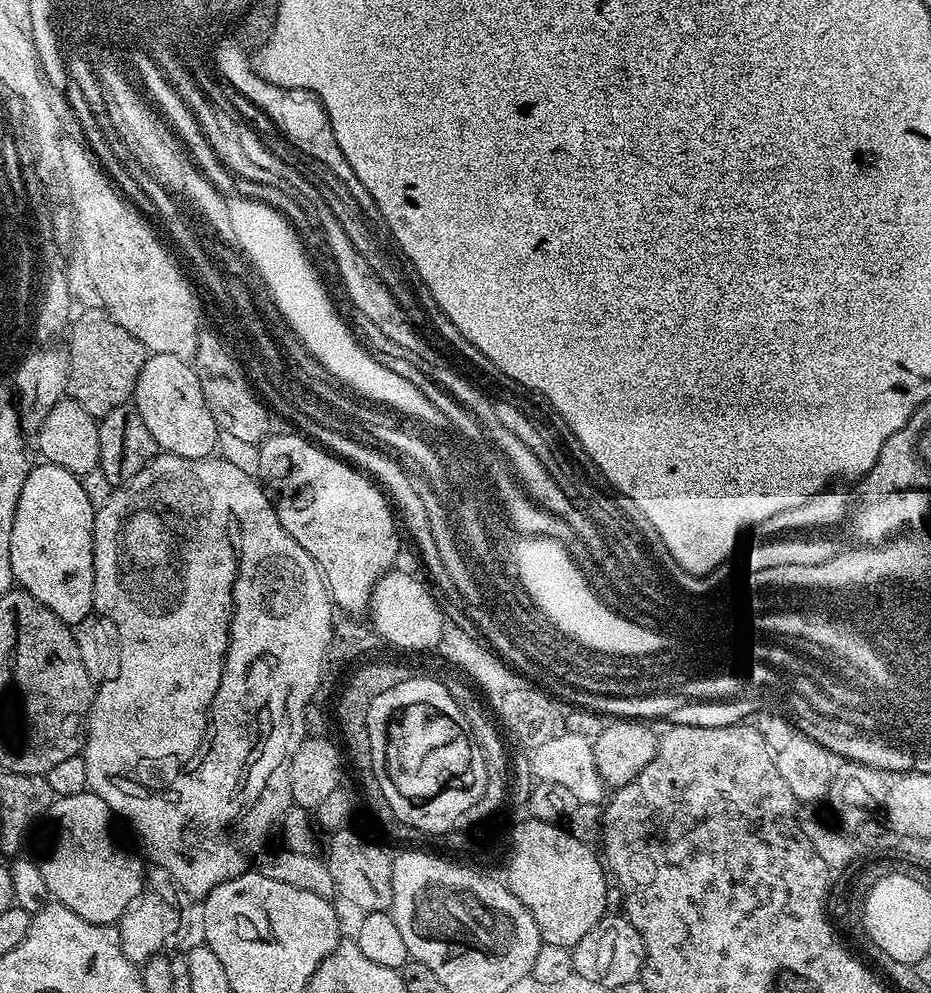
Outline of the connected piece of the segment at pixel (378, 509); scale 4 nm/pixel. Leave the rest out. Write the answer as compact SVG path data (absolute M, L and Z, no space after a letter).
M269 435L268 439L260 441L258 445L258 451L260 451L260 472L258 471L258 476L270 493L270 499L278 514L278 522L282 522L286 534L290 534L290 538L294 538L294 542L298 542L298 546L302 546L302 550L306 550L306 554L310 554L310 558L314 558L314 562L320 567L320 571L324 573L324 579L328 591L332 594L335 607L337 609L345 608L343 611L348 614L360 614L356 612L362 611L363 608L365 611L369 607L372 588L375 586L376 581L395 565L392 563L395 562L396 555L400 552L400 536L402 540L402 532L398 527L398 517L380 485L369 479L364 472L357 470L352 464L337 458L335 455L329 454L323 447L317 446L311 439L305 438L303 435L276 435Z

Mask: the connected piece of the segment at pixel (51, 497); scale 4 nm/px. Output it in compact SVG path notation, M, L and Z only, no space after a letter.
M40 462L40 465L29 467L28 477L22 486L22 494L18 494L18 506L14 514L14 526L10 534L10 566L12 567L12 579L23 591L28 592L34 598L38 598L38 602L42 602L42 606L46 606L46 610L54 610L54 614L58 614L58 618L62 618L62 622L66 622L69 626L81 624L87 616L93 615L92 599L94 598L94 550L92 549L92 531L94 530L94 518L96 513L90 502L90 498L86 498L86 490L82 490L80 485L80 477L75 476L70 470L62 470L62 466L54 466L47 462Z

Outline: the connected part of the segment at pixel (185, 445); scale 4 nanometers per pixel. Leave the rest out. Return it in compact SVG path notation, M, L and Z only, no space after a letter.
M151 353L138 374L132 400L138 414L142 414L142 422L146 422L146 430L150 430L157 449L195 460L217 451L218 429L206 406L200 379L187 360L174 354Z

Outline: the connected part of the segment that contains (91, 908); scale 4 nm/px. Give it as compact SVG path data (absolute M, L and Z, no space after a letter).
M87 791L55 797L43 817L44 829L40 832L44 853L38 856L38 863L49 897L55 903L74 910L78 918L86 918L86 922L95 924L115 925L126 906L130 906L130 902L134 902L134 898L138 898L138 894L146 888L146 868L144 872L143 866L130 853L123 852L116 845L116 840L112 837L112 820L114 821L114 814L106 806L106 802L102 802L98 794Z

